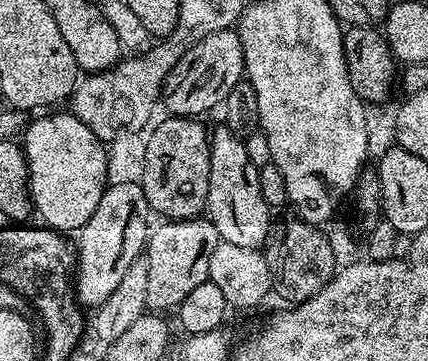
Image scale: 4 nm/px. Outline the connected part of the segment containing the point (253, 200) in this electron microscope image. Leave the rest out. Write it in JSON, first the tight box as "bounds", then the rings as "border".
{"bounds":[207,126,273,249],"border":[[[220,126],[217,132],[215,129],[210,139],[212,149],[207,219],[212,221],[221,240],[234,242],[234,246],[263,249],[268,240],[268,231],[272,228],[273,213],[266,198],[262,198],[262,186],[258,186],[260,170],[254,166],[254,162],[250,162],[250,154],[246,154],[244,140],[226,126]]]}

